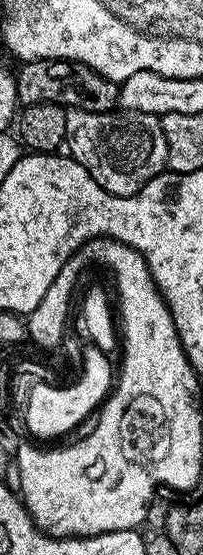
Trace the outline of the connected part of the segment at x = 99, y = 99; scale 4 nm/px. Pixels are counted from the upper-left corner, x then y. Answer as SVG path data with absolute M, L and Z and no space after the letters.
M60 58L22 62L16 70L16 92L22 106L32 104L56 104L88 112L108 112L119 105L119 83L100 76L92 68L79 62L63 62Z

